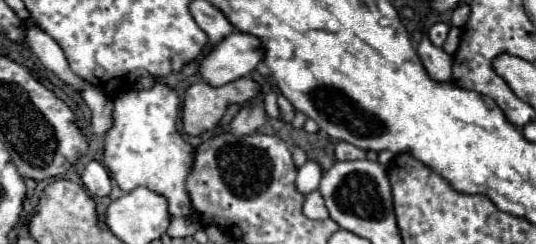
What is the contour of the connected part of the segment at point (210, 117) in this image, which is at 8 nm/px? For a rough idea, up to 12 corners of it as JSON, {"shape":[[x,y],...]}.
{"shape":[[247,77],[221,87],[195,83],[183,99],[183,131],[215,129],[231,103],[251,101]]}

